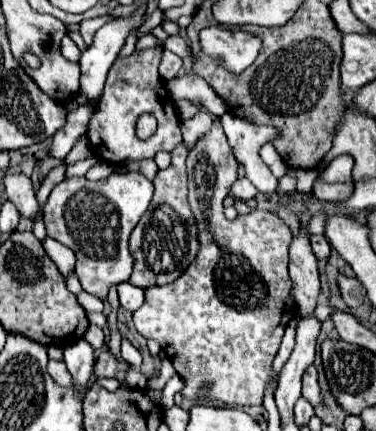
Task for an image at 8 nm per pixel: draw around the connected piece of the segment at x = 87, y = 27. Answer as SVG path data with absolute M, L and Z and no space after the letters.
M101 16L101 18L93 18L93 20L83 20L81 22L81 38L85 40L85 46L91 46L91 42L93 42L93 36L95 36L95 32L103 26L103 24L107 24L107 22L111 22L111 20L117 20L115 16Z

